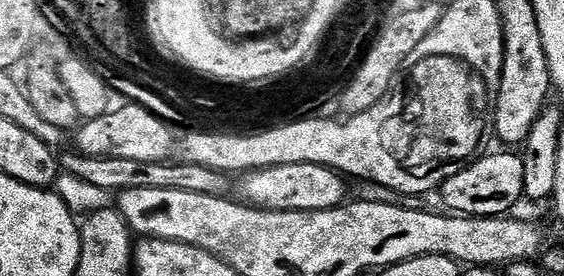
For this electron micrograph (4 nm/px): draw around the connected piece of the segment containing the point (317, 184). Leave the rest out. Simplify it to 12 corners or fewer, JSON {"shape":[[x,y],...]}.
{"shape":[[322,164],[240,177],[254,208],[318,212],[346,203],[346,177]]}

